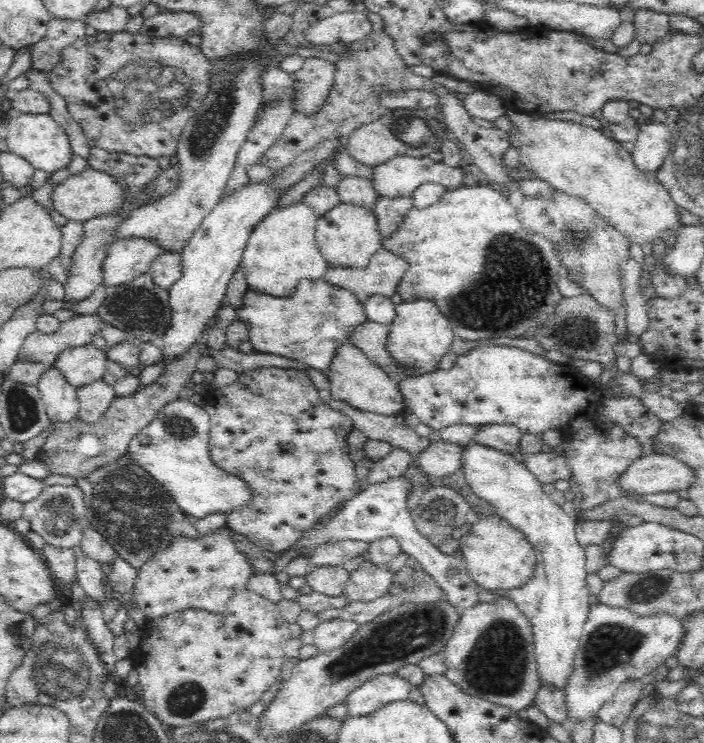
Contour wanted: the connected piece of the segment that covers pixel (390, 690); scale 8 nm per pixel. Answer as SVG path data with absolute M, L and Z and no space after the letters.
M396 673L378 675L358 686L346 698L346 718L366 716L380 710L380 706L408 700L415 686Z

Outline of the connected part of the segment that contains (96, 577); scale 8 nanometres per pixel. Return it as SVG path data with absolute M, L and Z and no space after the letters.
M81 545L72 548L75 556L75 565L77 570L77 578L79 585L85 591L88 597L96 599L96 601L102 603L105 601L106 595L104 595L105 587L102 586L102 565L92 559L88 558L81 549Z

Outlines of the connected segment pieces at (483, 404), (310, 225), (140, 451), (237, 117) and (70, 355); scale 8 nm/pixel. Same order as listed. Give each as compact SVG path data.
M481 344L463 356L457 356L456 365L450 370L438 369L424 376L403 379L398 384L408 408L418 415L422 424L430 426L432 430L440 430L452 424L514 424L524 435L559 429L564 438L570 440L564 455L572 471L569 483L575 494L572 501L577 515L608 502L610 485L617 482L635 460L643 455L639 439L630 436L621 426L598 417L598 406L609 400L599 395L603 389L597 388L593 380L582 376L571 363L555 364L520 348Z
M294 202L271 211L253 229L243 252L240 268L245 271L247 286L268 296L290 298L302 279L320 280L329 268L316 242L314 209Z
M177 399L134 436L126 452L128 457L132 457L137 463L137 467L146 470L151 478L168 490L172 499L187 515L196 516L198 519L208 514L228 514L232 510L248 506L252 500L252 491L244 480L221 470L212 461L209 453L209 430L210 419L201 402L192 403L189 400Z
M263 24L256 32L262 50L250 52L244 56L228 56L212 62L210 70L210 90L204 102L194 112L194 116L186 123L177 144L179 160L178 186L163 194L151 203L138 207L128 215L117 228L115 236L122 238L147 238L161 244L166 253L178 254L188 244L194 230L202 224L202 220L214 210L220 202L230 173L234 168L239 148L246 142L247 134L255 123L254 118L262 104L261 70L266 61L280 62L280 57L298 55L305 59L319 57L336 64L340 59L350 57L353 53L323 52L310 46L288 46L283 38L274 42L267 40L263 32Z
M91 343L62 351L51 367L78 389L103 379L108 360L107 350L98 350Z

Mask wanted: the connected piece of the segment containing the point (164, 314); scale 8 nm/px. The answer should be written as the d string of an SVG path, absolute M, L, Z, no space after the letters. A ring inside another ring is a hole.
M149 272L144 273L130 282L108 287L106 297L97 313L106 323L124 333L130 333L130 337L134 337L140 342L159 345L164 338L164 333L170 330L171 325L169 291L156 286L153 276Z

